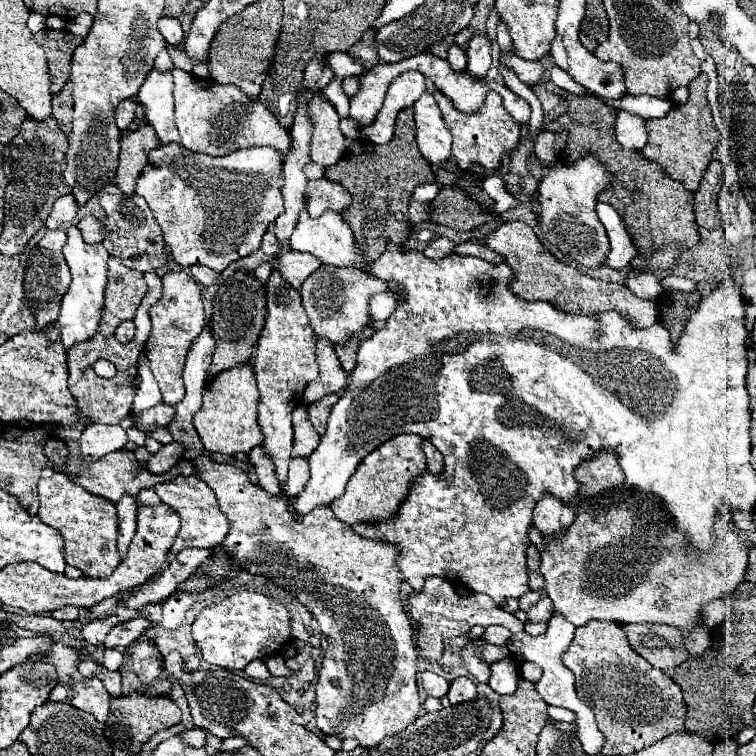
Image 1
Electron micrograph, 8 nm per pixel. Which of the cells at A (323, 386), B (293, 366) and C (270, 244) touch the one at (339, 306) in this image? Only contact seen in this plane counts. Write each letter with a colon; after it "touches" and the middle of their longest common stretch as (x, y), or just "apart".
A: touches (325, 340)
B: touches (307, 316)
C: apart

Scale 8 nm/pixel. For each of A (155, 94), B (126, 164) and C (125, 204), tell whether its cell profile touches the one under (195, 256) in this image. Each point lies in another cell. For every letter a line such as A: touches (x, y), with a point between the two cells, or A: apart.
A: touches (169, 143)
B: touches (144, 166)
C: touches (156, 221)

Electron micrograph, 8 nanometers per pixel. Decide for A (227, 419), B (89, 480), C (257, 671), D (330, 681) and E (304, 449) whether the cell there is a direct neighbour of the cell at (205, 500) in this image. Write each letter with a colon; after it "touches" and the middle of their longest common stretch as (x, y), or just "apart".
A: apart
B: touches (175, 477)
C: apart
D: touches (218, 505)
E: apart

